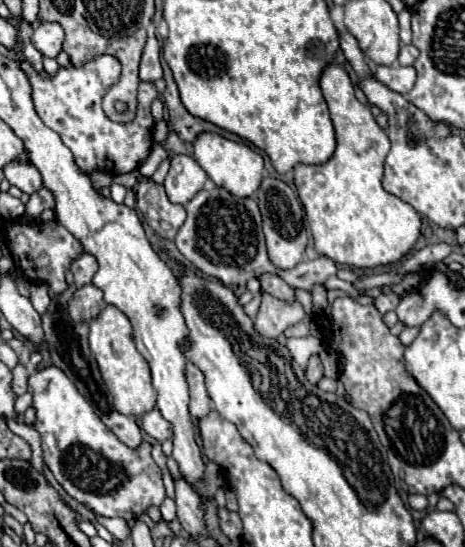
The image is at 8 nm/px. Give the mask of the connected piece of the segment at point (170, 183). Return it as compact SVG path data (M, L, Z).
M175 154L171 158L169 174L163 182L171 202L187 204L207 182L205 170L187 154Z

